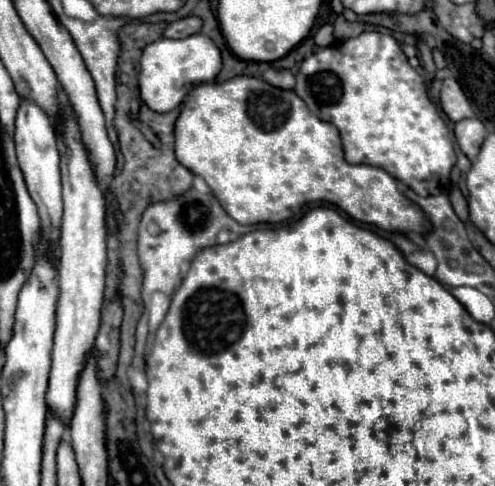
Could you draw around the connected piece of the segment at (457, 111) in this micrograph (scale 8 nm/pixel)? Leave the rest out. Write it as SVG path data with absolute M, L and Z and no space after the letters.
M445 78L443 80L443 88L441 88L441 104L443 104L443 112L449 116L449 120L459 122L463 118L473 118L473 110L471 104L467 100L467 96L463 94L461 86L453 80L453 78Z

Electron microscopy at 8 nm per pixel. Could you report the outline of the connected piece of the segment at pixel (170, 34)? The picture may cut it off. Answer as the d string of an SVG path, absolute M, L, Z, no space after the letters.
M189 16L189 18L181 18L181 20L171 22L163 30L163 36L165 38L187 38L191 34L197 34L199 30L201 30L201 20L195 16Z

